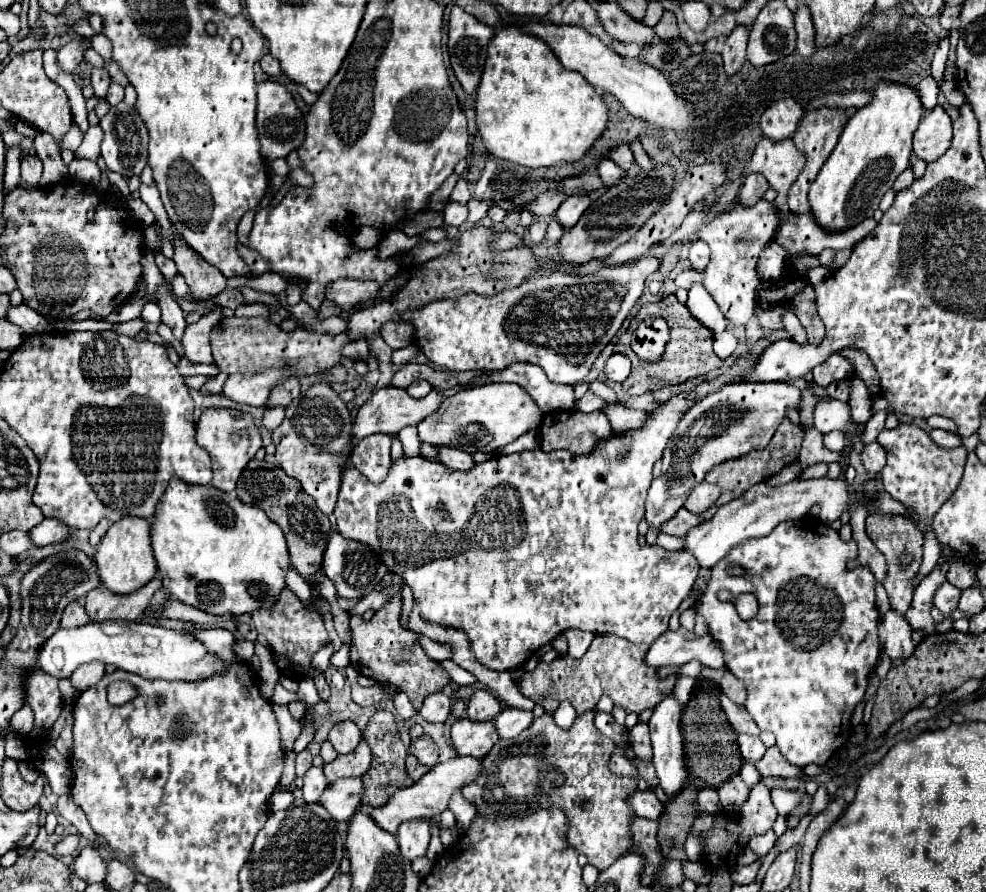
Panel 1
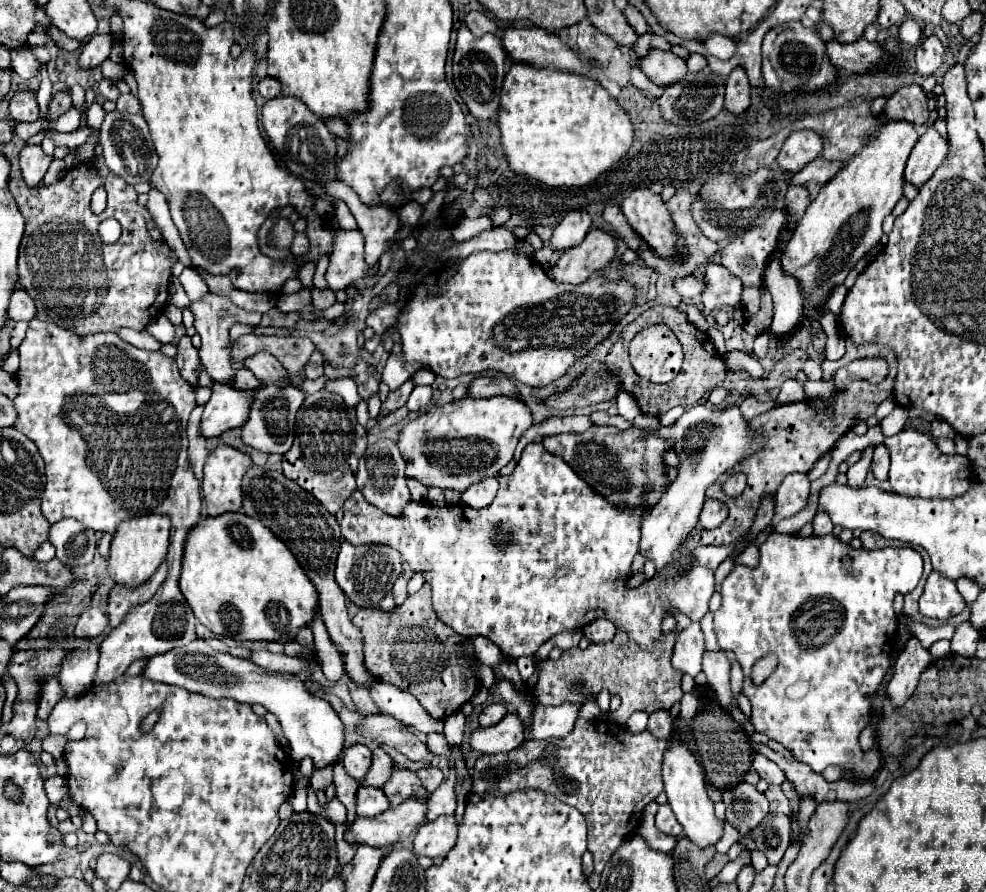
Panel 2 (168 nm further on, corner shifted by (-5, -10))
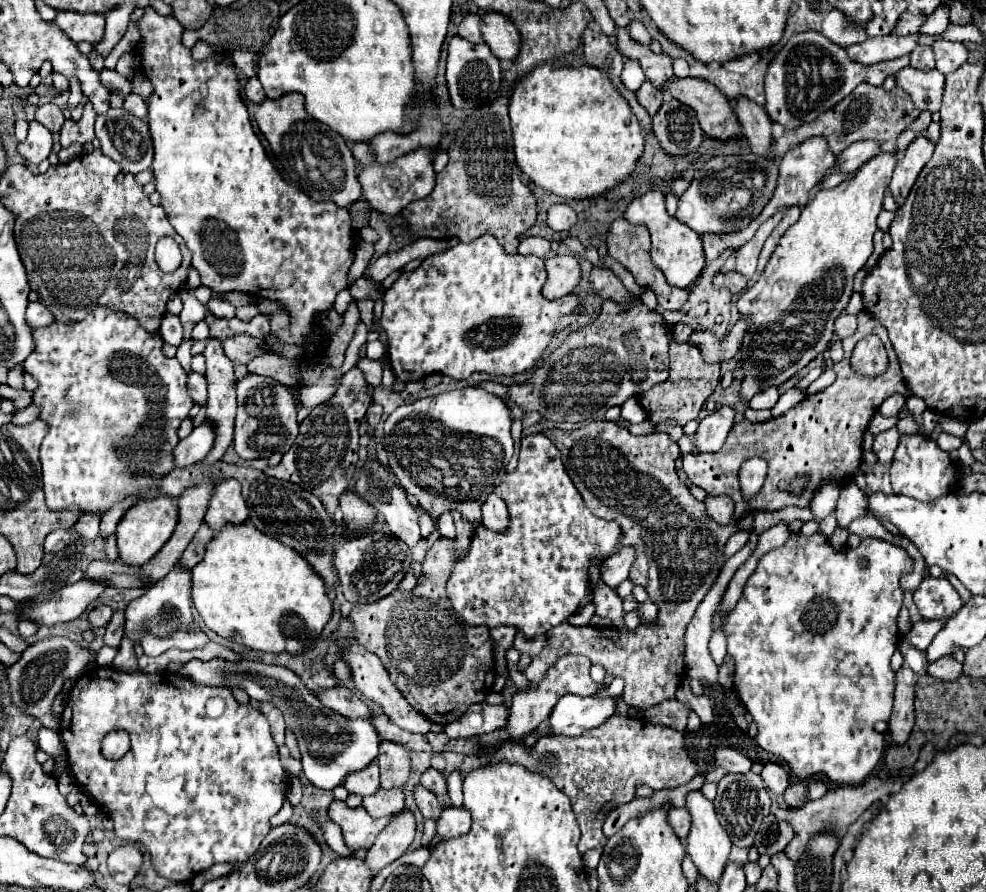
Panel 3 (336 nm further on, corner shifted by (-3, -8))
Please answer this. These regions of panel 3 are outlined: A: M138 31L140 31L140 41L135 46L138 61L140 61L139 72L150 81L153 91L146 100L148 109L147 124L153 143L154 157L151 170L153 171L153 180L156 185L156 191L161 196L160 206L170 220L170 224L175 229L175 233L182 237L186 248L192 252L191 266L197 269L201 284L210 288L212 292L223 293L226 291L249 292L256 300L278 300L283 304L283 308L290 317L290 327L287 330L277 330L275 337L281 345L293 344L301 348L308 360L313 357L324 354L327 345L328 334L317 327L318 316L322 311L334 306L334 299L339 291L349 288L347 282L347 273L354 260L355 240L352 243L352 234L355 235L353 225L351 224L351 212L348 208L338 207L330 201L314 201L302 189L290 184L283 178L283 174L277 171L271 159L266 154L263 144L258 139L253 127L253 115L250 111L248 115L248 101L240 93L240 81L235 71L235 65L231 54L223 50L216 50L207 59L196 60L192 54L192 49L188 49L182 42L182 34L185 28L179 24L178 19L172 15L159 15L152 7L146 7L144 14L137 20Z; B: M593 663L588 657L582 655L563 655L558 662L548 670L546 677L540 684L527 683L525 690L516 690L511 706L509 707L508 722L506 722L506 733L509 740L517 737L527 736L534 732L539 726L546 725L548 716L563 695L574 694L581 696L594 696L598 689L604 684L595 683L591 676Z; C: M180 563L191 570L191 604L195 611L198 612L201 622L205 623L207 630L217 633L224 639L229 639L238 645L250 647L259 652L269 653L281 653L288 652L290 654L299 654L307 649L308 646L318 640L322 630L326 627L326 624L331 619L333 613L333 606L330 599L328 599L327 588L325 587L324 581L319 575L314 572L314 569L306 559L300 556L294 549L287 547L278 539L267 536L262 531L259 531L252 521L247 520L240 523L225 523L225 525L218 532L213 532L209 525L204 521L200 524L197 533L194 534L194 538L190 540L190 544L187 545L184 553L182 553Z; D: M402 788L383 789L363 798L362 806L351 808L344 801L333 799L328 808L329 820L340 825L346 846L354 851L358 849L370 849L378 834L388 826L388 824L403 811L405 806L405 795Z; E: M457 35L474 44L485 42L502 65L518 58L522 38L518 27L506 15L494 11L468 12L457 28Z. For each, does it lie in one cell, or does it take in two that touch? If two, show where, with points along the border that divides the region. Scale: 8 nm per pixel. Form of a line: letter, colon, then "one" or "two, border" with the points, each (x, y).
A: one
B: one
C: two, border (214, 533), (205, 545), (201, 558), (191, 569)
D: two, border (363, 806), (371, 816), (393, 816)
E: two, border (483, 13), (480, 28), (483, 41)

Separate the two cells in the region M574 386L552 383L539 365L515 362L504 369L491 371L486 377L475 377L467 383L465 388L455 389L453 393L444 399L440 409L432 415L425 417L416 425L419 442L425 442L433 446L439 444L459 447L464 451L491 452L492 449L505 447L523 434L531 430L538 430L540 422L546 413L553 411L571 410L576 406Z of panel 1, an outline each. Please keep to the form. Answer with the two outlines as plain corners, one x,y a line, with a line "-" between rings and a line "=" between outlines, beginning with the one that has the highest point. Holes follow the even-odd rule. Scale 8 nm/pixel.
515,362
504,369
491,371
486,377
475,377
473,381
465,385
465,389
502,382
516,383
523,387
544,414
571,410
576,406
574,386
552,383
539,365
526,362
=
490,383
473,389
459,388
444,399
440,409
416,425
419,442
459,447
464,451
491,452
505,447
523,434
538,430
544,411
516,383

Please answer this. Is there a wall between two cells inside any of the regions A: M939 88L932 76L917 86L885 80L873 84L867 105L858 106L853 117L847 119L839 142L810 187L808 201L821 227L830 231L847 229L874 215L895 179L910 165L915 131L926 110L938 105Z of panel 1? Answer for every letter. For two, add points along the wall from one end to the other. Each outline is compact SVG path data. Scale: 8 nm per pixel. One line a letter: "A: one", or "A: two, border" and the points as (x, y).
A: two, border (914, 86), (920, 96), (922, 105), (926, 109)

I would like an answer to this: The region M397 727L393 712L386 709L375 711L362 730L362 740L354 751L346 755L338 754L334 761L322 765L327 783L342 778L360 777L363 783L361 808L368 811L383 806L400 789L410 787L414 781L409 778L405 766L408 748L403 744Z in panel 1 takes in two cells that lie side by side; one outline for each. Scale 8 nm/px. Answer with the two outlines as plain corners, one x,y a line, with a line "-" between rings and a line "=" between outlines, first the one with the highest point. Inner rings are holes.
379,709
373,713
367,726
362,730
362,740
369,744
372,754
367,772
360,775
360,780
363,783
362,809
370,811
383,806
395,792
410,787
414,782
407,774
405,762
408,757
408,748
403,744
397,727
393,712
=
361,740
354,751
346,755
338,754
334,761
322,765
324,777
328,784
342,778
356,778
367,772
372,759
369,744

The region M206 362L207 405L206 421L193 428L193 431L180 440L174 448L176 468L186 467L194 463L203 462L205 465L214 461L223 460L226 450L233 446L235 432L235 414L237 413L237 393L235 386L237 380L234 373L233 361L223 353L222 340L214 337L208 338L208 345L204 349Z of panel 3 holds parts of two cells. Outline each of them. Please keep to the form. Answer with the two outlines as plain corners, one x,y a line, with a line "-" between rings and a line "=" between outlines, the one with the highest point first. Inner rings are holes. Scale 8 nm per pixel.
214,337
208,338
208,345
204,349
204,359
206,362
206,382
207,382
207,405
206,420
215,427
216,437
214,447
210,453
203,459
203,464
209,465
214,461
223,460
226,450
233,446
235,432
235,414
237,413
237,393
235,386
237,380
234,373
233,361
228,359
226,353
223,353
222,340
=
207,420
194,427
190,435
180,440
174,448
176,468
203,462
211,448
214,447
215,437
215,427

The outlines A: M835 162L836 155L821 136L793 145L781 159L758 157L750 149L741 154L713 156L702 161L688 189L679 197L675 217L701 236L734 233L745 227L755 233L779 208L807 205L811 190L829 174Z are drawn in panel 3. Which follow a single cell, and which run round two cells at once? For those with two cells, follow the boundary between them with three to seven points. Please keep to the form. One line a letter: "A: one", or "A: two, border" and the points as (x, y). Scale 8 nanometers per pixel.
A: two, border (779, 159), (777, 184), (773, 190), (773, 195), (759, 215), (747, 227)

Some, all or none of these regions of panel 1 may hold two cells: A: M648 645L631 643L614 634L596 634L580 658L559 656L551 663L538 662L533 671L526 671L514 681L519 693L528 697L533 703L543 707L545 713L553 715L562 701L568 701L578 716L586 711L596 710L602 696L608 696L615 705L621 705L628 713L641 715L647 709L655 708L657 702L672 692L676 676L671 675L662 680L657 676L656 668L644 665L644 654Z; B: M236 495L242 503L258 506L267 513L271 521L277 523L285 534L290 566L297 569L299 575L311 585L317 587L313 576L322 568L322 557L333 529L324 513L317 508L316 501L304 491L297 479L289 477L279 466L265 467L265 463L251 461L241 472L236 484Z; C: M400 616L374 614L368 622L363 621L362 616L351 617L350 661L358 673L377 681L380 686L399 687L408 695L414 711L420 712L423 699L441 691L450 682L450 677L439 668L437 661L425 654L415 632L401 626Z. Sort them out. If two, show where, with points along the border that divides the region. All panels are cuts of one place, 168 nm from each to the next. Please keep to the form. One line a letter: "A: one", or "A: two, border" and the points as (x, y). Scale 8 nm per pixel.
A: one
B: one
C: one

